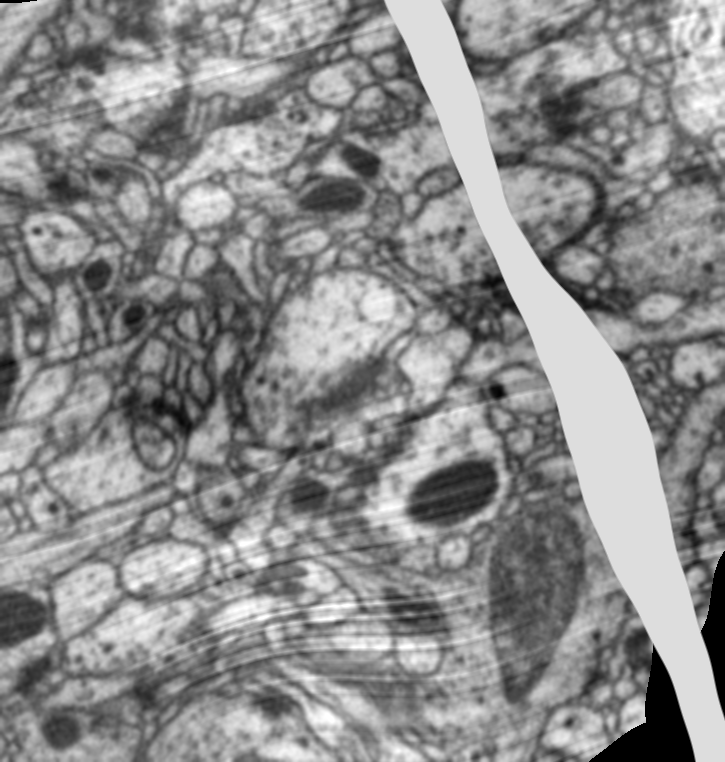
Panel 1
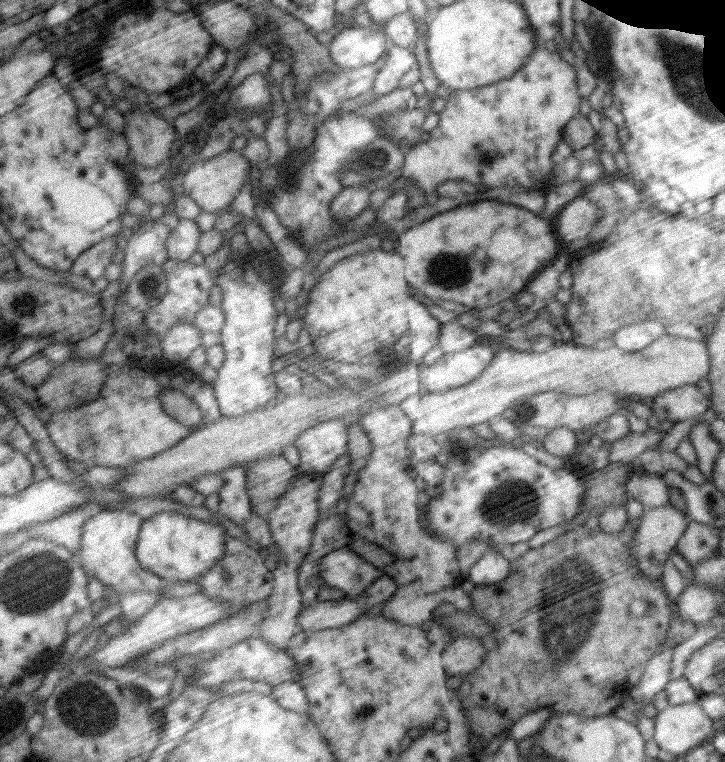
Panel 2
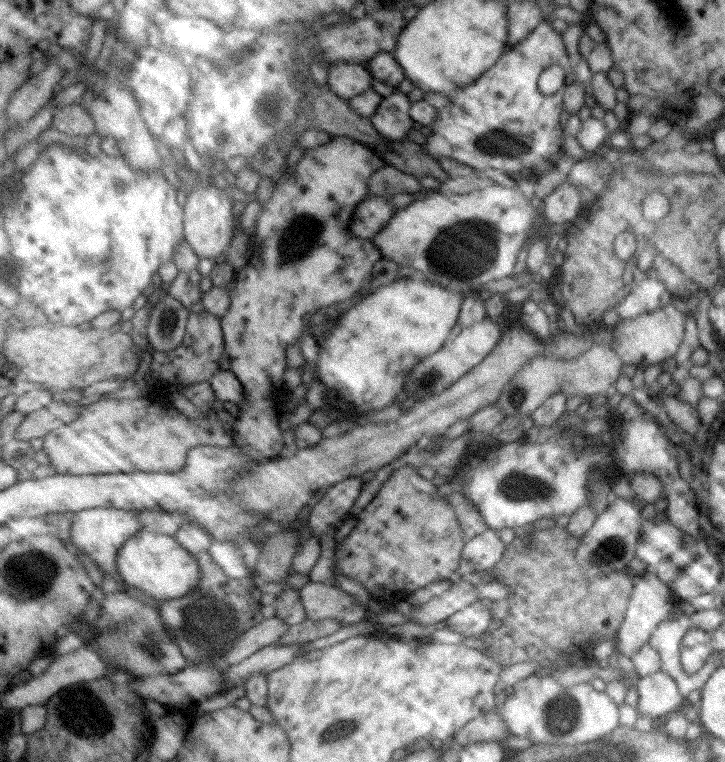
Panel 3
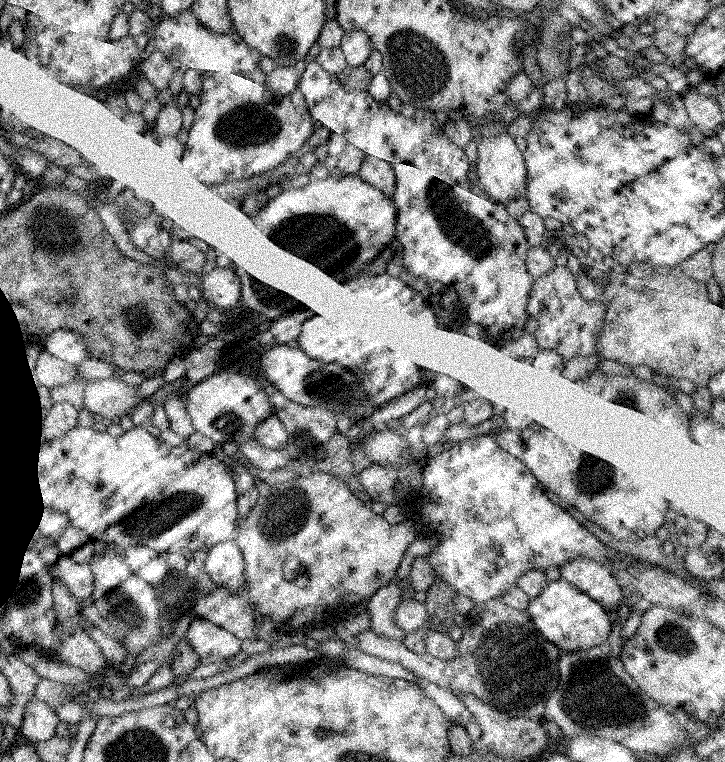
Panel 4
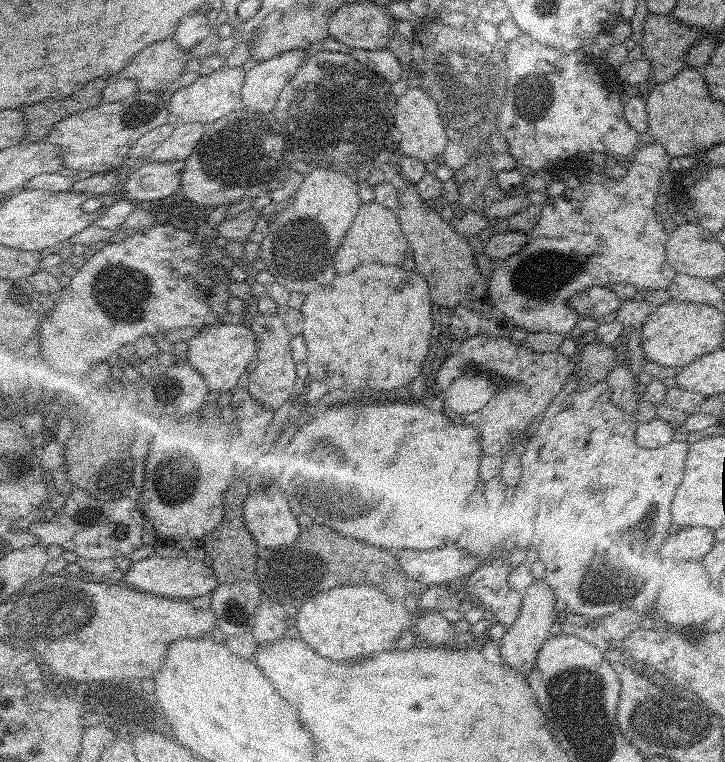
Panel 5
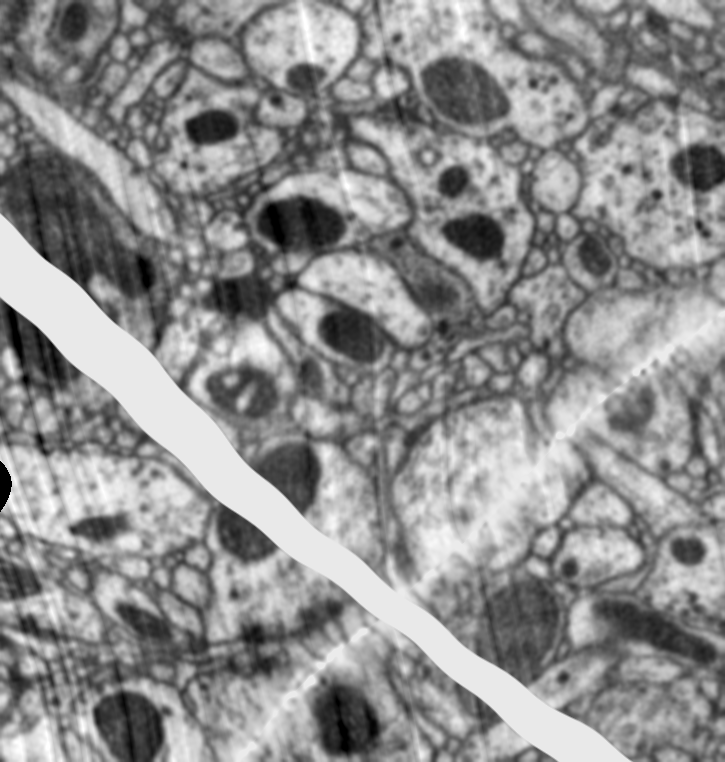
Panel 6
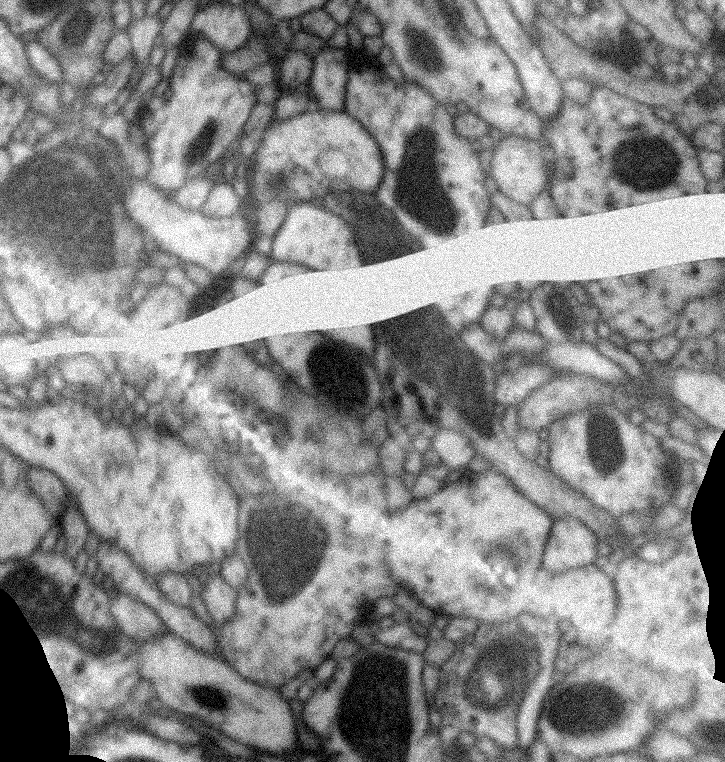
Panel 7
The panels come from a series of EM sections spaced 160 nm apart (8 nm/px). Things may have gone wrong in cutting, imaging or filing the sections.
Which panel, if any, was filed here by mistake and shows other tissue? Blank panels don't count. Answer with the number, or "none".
5

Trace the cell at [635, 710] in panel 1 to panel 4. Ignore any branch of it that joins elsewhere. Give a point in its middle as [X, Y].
[40, 724]

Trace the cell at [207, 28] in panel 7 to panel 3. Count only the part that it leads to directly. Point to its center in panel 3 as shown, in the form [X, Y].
[523, 17]

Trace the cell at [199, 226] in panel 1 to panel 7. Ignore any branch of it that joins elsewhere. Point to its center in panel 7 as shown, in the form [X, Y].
[519, 167]

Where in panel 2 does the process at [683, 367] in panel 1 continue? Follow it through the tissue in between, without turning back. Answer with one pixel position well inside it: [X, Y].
[686, 404]

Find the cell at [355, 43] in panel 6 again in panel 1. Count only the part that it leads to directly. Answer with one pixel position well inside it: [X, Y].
[521, 6]

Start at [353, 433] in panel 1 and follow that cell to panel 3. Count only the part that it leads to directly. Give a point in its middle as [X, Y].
[402, 541]

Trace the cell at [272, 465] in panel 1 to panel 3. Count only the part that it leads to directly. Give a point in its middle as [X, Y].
[338, 499]

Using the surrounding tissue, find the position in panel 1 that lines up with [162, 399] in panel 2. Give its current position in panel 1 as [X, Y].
[145, 442]

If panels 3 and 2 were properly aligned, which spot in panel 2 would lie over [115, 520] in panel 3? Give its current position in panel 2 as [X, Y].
[128, 516]

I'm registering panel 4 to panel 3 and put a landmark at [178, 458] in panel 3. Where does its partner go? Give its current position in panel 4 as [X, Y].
[543, 482]

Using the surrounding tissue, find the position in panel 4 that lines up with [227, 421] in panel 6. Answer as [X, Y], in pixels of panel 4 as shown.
[228, 455]

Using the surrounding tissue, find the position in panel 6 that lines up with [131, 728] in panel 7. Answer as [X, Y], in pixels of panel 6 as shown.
[119, 667]

